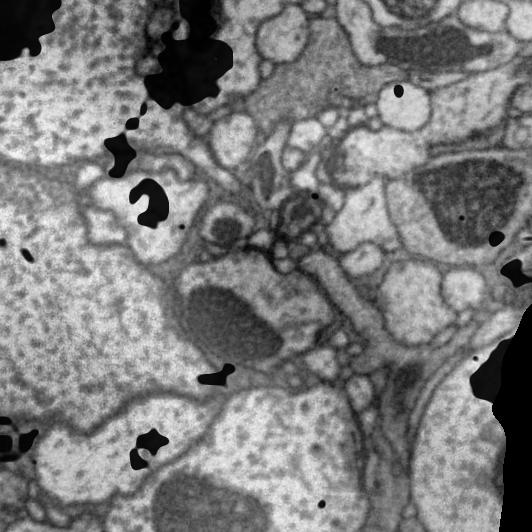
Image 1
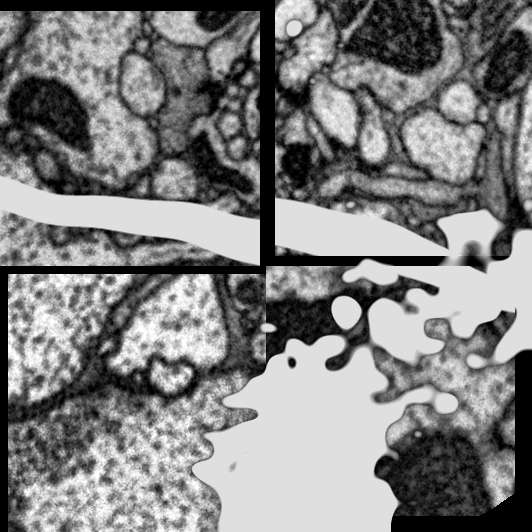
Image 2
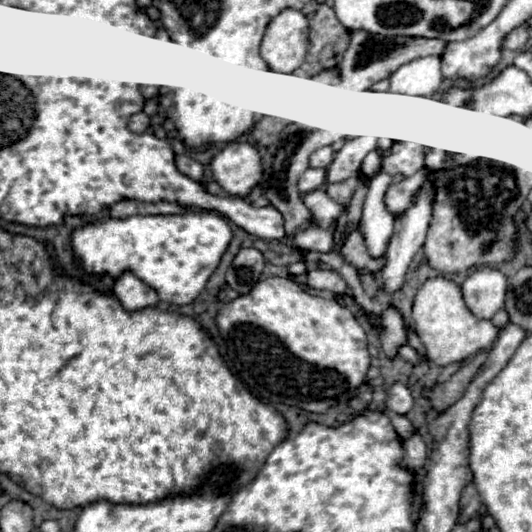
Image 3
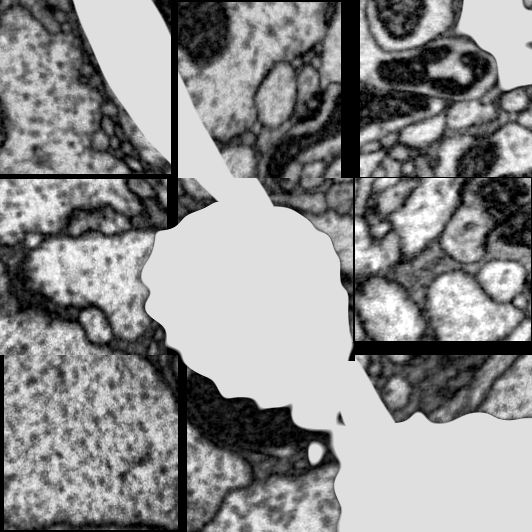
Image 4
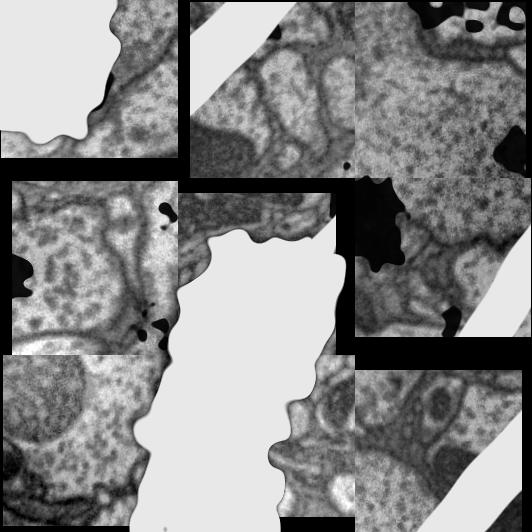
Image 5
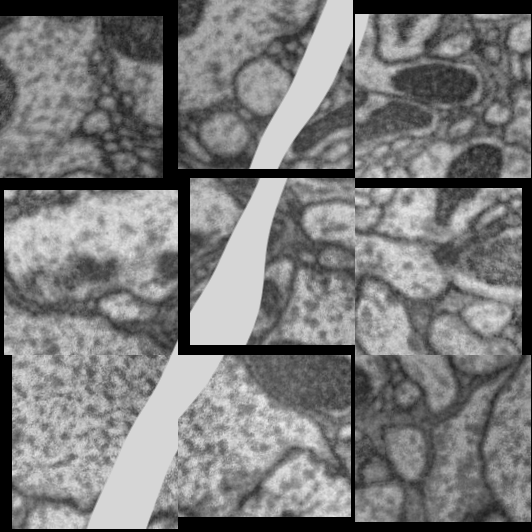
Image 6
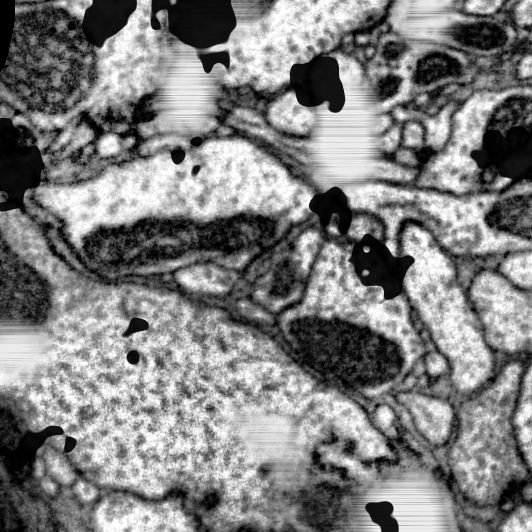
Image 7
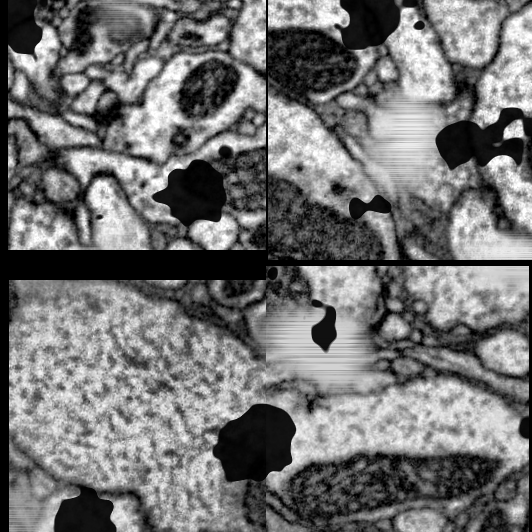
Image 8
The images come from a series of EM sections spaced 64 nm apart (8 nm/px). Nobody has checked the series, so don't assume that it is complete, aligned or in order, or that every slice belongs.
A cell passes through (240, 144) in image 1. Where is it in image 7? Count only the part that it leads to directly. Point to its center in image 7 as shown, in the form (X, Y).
(294, 112)

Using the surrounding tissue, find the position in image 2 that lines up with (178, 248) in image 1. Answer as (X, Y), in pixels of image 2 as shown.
(229, 333)

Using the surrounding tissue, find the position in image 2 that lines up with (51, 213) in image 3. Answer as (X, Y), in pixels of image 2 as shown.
(62, 370)

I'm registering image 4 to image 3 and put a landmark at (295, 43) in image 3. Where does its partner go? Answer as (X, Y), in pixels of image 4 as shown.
(285, 92)

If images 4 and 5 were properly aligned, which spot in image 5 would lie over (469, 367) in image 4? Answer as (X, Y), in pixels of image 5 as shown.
(353, 137)

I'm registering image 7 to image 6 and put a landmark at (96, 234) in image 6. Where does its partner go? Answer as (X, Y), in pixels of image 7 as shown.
(174, 203)

